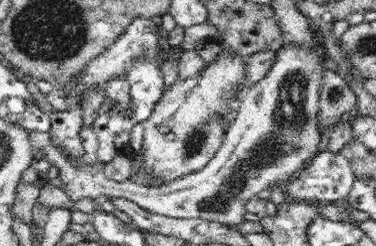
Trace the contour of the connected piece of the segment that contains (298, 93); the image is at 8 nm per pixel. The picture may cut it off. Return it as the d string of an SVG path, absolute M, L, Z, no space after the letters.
M283 43L276 52L276 58L271 69L263 79L260 79L253 87L243 90L239 94L238 105L234 110L233 121L228 125L220 149L209 161L209 164L197 173L171 181L163 186L146 187L136 184L134 181L126 180L124 183L116 183L107 179L104 175L104 163L97 163L93 166L75 168L65 159L63 153L57 147L51 145L51 138L48 132L30 131L30 141L36 153L43 152L45 159L51 165L59 169L63 191L73 202L84 197L92 199L124 198L128 202L135 203L139 208L165 217L178 219L203 219L211 222L223 223L223 226L236 226L241 223L245 216L245 201L253 199L254 195L264 192L273 181L287 181L291 175L297 175L297 171L305 168L305 161L313 159L318 154L318 145L321 139L321 132L318 128L318 109L320 100L320 85L324 73L323 61L317 48L305 48L305 46L293 46Z

